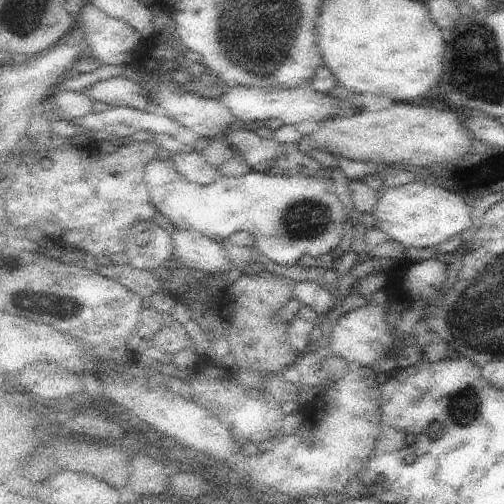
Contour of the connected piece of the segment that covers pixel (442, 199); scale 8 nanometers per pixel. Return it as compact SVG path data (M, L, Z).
M416 179L399 187L383 185L379 189L378 204L371 212L378 225L393 241L404 248L440 246L452 236L468 230L474 224L467 202L444 186Z

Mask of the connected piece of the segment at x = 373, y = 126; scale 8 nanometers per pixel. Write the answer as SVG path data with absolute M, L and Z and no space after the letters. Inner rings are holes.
M398 103L381 111L360 110L319 122L318 130L309 134L312 144L322 152L348 160L372 164L402 163L405 166L429 167L436 163L455 165L473 141L456 112L434 106Z

